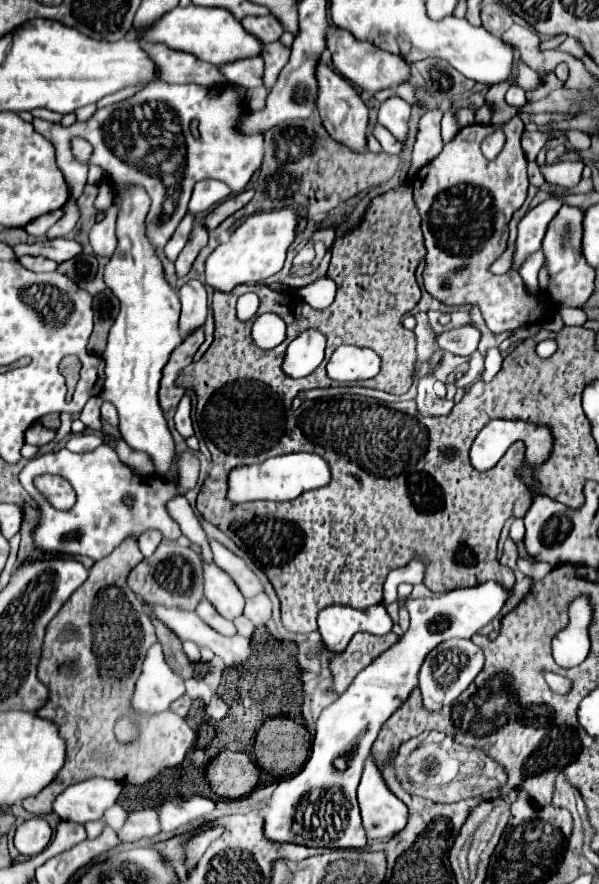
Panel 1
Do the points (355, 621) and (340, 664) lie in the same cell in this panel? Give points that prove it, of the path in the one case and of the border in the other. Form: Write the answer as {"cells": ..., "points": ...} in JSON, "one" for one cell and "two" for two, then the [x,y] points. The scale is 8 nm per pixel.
{"cells":"two","points":[[332,653],[344,651],[349,641],[356,634],[360,634],[360,632],[376,636],[387,635],[387,633],[391,632]]}

